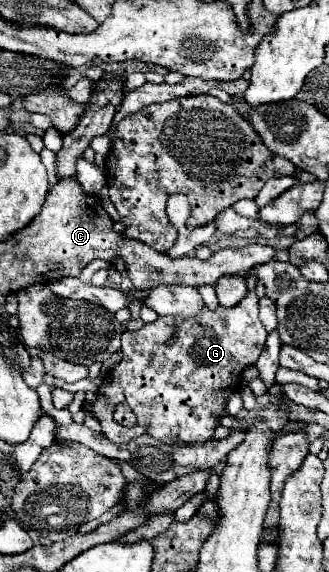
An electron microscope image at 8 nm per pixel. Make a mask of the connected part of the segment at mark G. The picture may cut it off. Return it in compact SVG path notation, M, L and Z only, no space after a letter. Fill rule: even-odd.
M255 289L249 291L243 301L235 307L217 307L215 311L201 307L201 311L185 321L179 323L179 335L175 341L169 343L171 331L173 331L173 317L159 317L155 323L143 325L137 331L125 331L123 333L123 359L119 365L115 365L113 371L103 379L103 385L97 391L95 401L85 401L83 409L89 411L103 427L103 433L113 443L129 443L131 439L147 433L155 437L161 443L203 443L207 441L215 427L219 425L219 419L225 415L227 399L231 393L237 391L243 369L251 367L261 351L267 337L265 327L261 325L257 317L257 293ZM117 403L127 403L133 413L137 415L137 425L133 429L121 427L113 421L113 409Z

